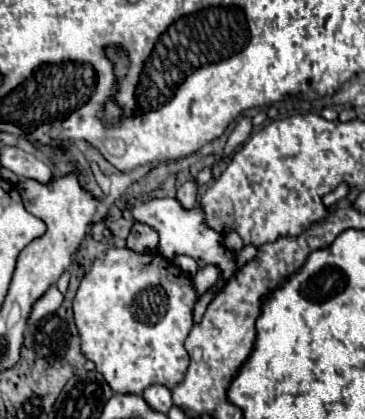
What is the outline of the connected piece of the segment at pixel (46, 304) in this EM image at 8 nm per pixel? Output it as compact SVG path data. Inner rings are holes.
M53 285L39 301L35 301L33 311L31 311L31 319L33 319L33 317L45 317L45 315L49 315L49 313L55 313L55 311L61 307L61 303L63 303L63 295L61 295L61 291Z

